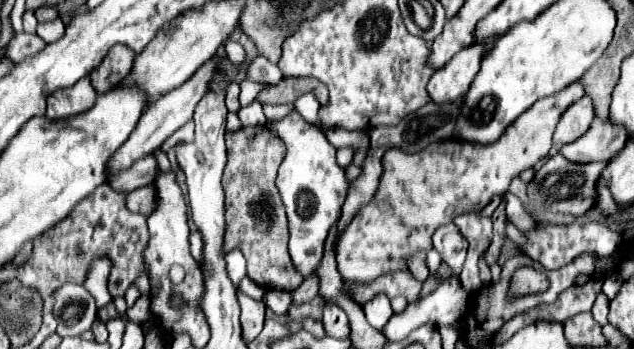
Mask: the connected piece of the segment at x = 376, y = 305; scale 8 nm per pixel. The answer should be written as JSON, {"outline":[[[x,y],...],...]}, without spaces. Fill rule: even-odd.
{"outline":[[[377,295],[375,299],[367,301],[363,305],[363,311],[367,315],[367,321],[369,325],[373,325],[377,331],[383,331],[385,325],[389,323],[389,319],[393,317],[393,309],[391,309],[391,303],[385,295]]]}

